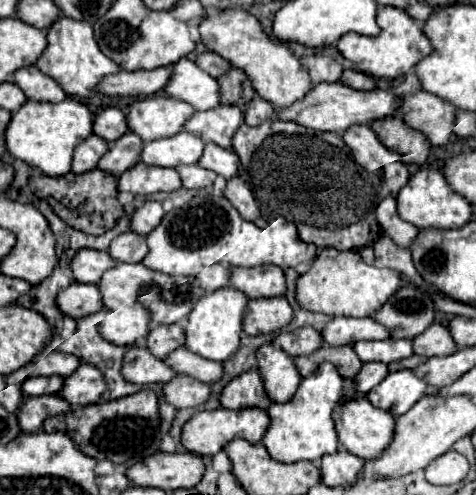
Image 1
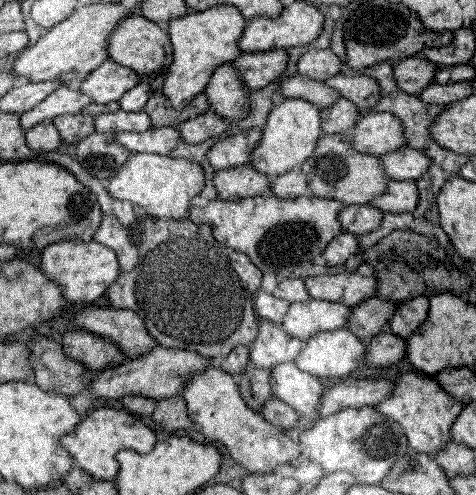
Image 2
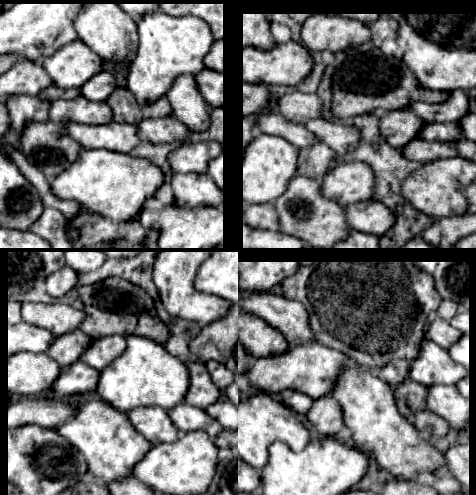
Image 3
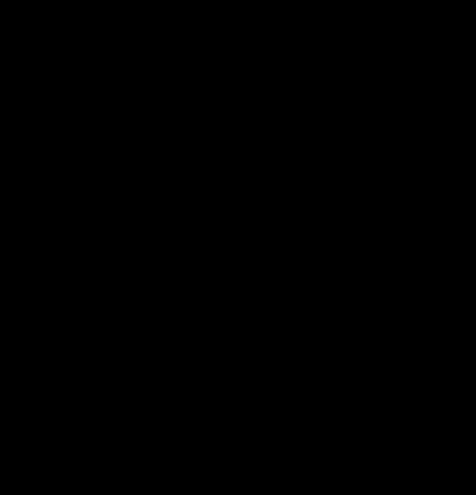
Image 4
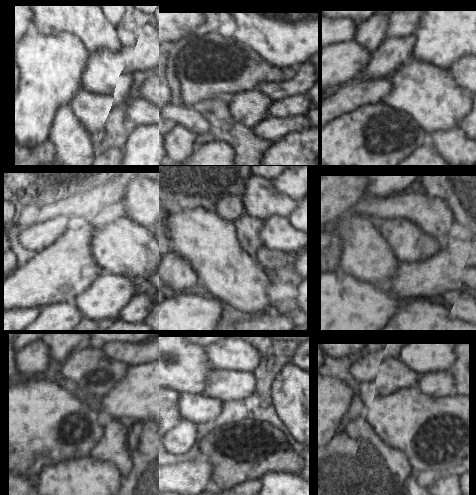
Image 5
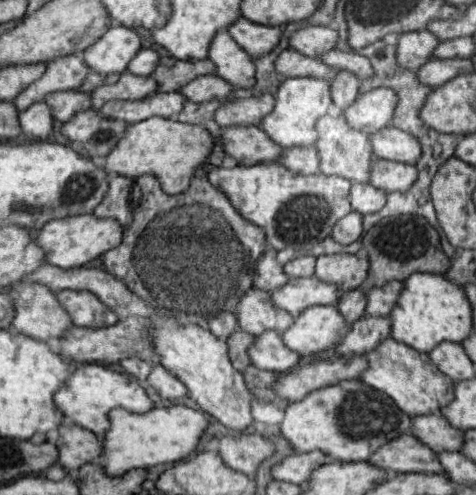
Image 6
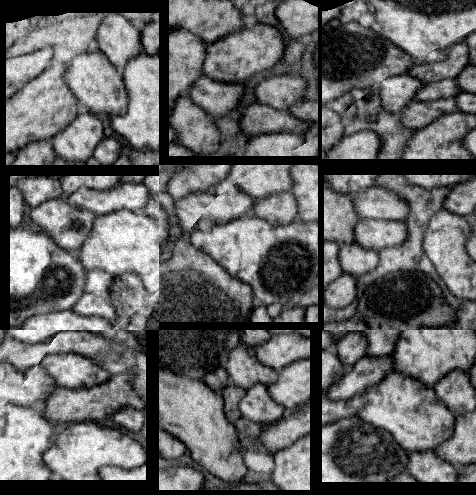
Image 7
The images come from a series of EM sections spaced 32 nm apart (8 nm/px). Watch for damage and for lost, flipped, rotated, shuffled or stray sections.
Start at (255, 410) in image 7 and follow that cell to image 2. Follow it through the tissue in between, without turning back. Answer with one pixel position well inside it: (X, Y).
(303, 392)

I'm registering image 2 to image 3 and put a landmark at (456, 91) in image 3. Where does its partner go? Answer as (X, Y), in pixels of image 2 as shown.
(459, 30)

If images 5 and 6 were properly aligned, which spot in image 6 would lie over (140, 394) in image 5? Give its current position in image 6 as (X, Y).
(145, 149)

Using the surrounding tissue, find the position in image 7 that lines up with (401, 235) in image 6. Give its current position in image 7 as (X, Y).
(402, 292)

